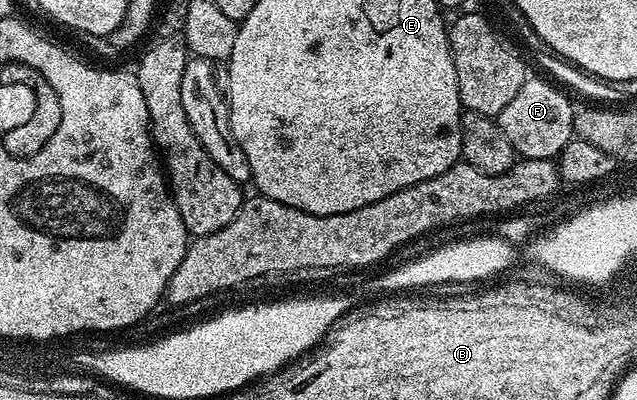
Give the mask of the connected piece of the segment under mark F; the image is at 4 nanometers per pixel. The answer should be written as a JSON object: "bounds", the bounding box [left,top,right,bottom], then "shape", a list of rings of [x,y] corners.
{"bounds":[498,77,575,159],"shape":[[[529,77],[522,88],[518,88],[514,100],[510,100],[510,104],[506,104],[498,116],[501,131],[520,158],[555,159],[574,138],[572,124],[575,113],[572,102],[559,85],[548,82]]]}

